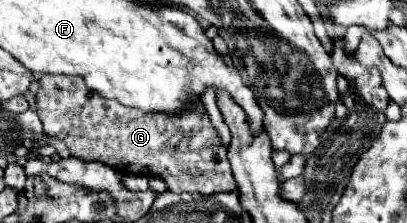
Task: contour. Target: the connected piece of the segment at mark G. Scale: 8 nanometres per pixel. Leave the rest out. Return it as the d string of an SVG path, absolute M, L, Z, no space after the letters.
M44 74L36 94L36 112L44 124L44 132L60 138L68 146L72 158L96 160L116 168L120 174L160 176L174 194L216 194L236 190L226 148L210 124L204 106L182 116L144 114L116 100L104 100L88 92L82 84L72 84L68 76Z

